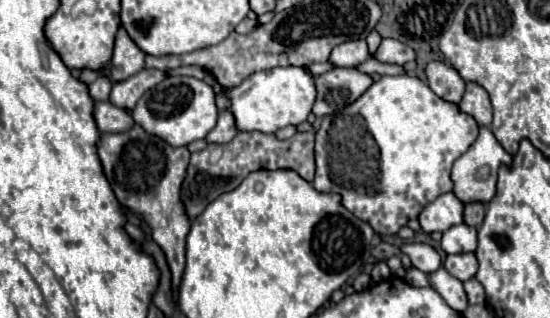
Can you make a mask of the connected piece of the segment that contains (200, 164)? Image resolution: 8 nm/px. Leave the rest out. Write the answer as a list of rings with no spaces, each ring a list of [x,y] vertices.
[[[238,132],[228,144],[208,144],[206,150],[194,152],[188,176],[182,184],[182,202],[186,206],[186,214],[194,220],[198,214],[202,214],[202,208],[210,204],[210,200],[216,200],[222,192],[234,190],[252,170],[266,168],[292,168],[296,170],[304,180],[314,180],[314,132],[296,132],[288,140],[278,140],[274,134],[262,134],[262,132]]]

